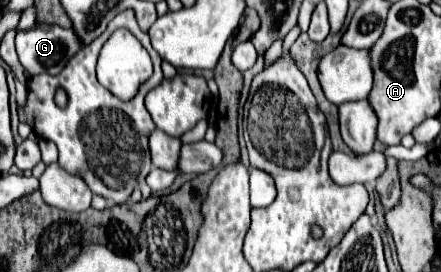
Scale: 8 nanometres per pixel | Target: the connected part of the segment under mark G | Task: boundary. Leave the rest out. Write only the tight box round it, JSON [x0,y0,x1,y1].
[16,24,84,76]

